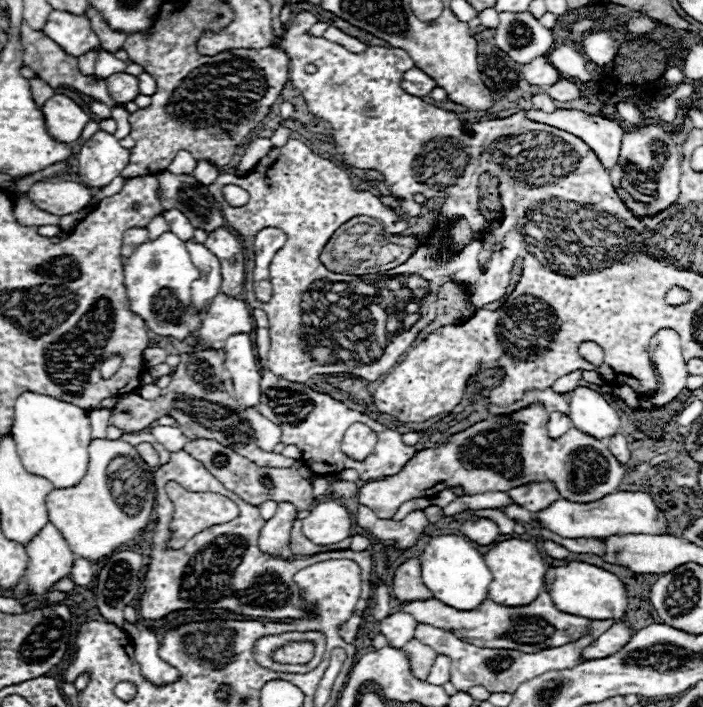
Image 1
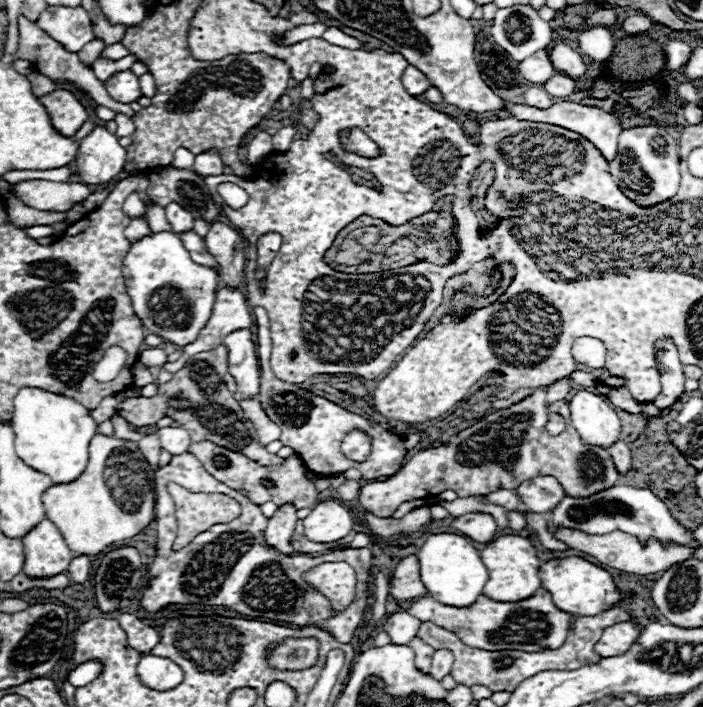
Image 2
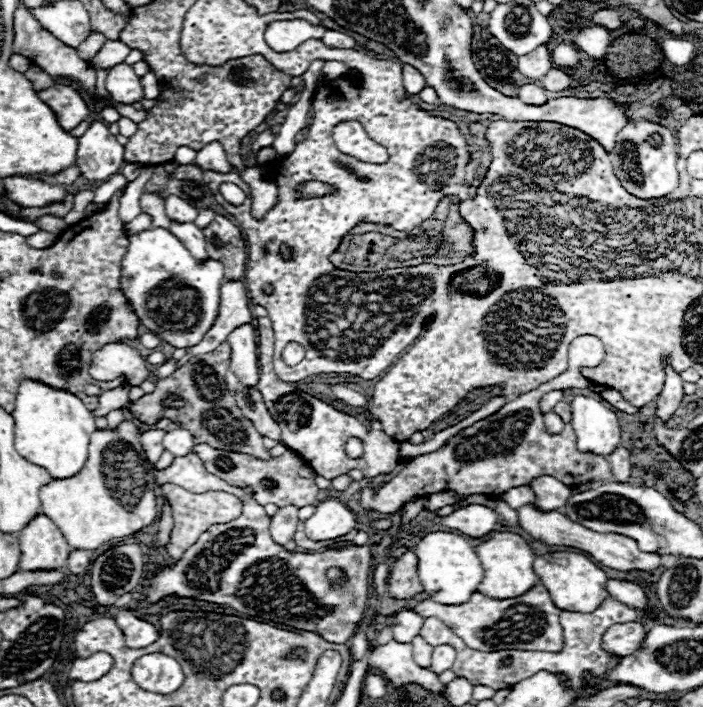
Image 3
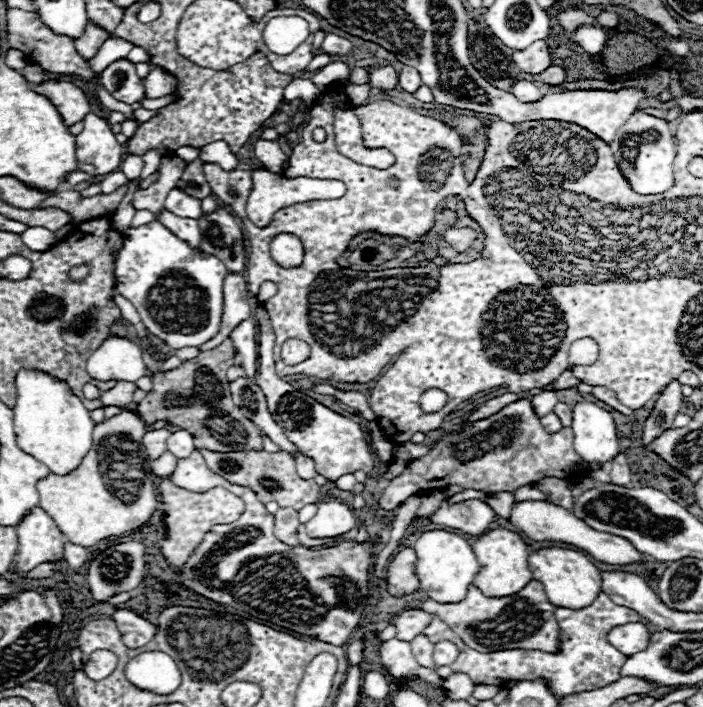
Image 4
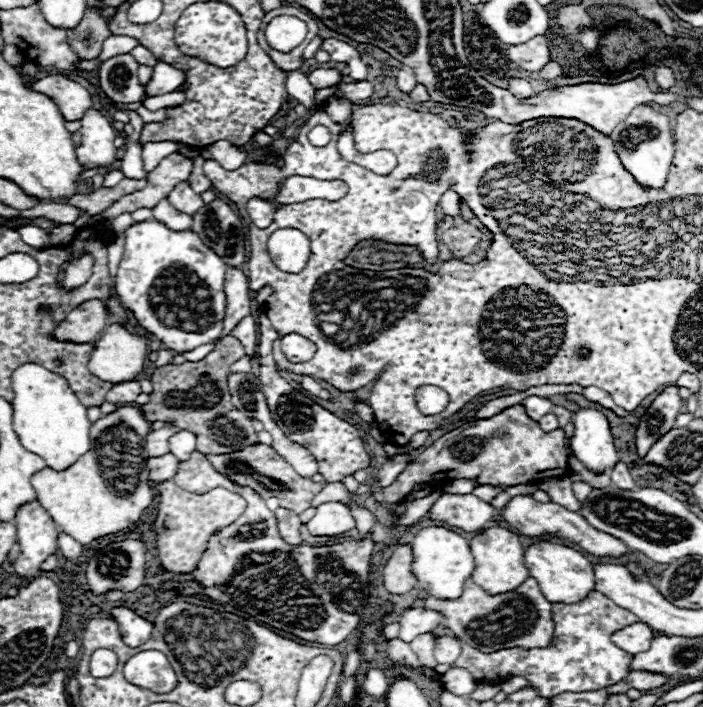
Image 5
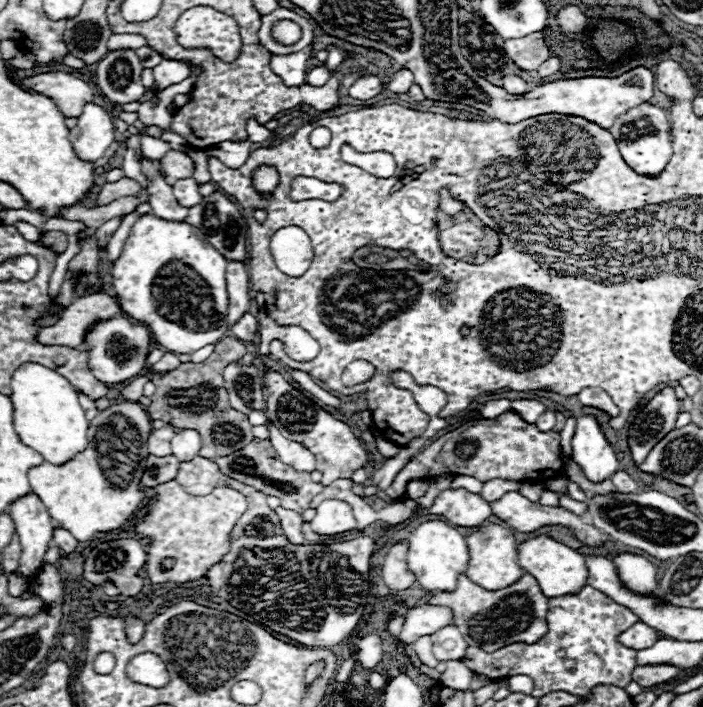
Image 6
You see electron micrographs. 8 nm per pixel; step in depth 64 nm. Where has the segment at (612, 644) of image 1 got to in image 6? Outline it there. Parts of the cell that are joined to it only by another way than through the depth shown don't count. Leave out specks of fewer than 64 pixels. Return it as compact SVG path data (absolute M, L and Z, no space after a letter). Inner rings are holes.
M636 622L634 626L630 626L628 630L624 630L618 636L618 642L624 644L626 648L632 648L632 650L650 648L656 640L658 640L658 632L650 626L646 626L644 622Z

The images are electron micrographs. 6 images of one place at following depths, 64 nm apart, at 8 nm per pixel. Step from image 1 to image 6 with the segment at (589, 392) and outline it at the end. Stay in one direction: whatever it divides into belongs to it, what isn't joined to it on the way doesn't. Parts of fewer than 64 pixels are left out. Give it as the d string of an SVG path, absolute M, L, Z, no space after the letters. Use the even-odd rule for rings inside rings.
M582 414L576 418L576 432L572 438L572 460L582 466L592 482L610 478L618 470L618 458L606 440L596 416Z

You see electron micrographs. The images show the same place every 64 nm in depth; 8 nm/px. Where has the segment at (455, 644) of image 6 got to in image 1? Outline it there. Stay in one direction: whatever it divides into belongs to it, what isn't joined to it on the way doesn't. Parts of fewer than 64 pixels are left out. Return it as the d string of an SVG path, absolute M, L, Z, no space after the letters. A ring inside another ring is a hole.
M438 656L432 666L432 672L428 676L428 682L442 686L448 680L450 680L450 660L448 660L448 656Z

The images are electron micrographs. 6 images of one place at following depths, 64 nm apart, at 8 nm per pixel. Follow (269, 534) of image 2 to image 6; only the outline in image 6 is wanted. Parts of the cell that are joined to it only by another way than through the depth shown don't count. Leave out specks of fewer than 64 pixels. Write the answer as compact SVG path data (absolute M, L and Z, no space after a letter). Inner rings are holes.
M276 508L276 514L280 518L280 526L284 530L284 536L288 538L288 542L292 544L304 544L304 536L302 536L302 524L304 520L300 518L300 514L286 510L286 508Z

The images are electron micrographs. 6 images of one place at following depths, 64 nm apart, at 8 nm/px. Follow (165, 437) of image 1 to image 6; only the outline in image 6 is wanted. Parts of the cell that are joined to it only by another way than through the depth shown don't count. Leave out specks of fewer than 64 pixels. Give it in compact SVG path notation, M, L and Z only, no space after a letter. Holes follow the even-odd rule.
M180 430L172 440L170 440L170 446L172 446L172 454L184 462L184 460L192 460L198 450L200 450L200 434L194 432L194 430Z

